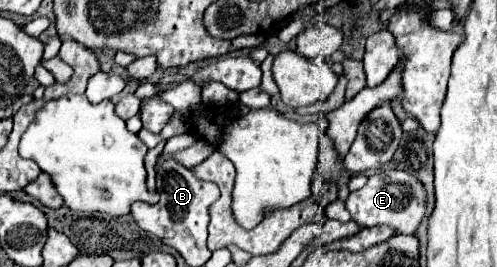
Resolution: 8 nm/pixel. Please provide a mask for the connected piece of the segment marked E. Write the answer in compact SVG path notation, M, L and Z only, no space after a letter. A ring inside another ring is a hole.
M382 171L368 177L366 185L358 191L352 191L346 199L346 209L362 227L372 225L390 225L398 233L414 235L424 213L426 213L426 191L424 185L406 171Z

